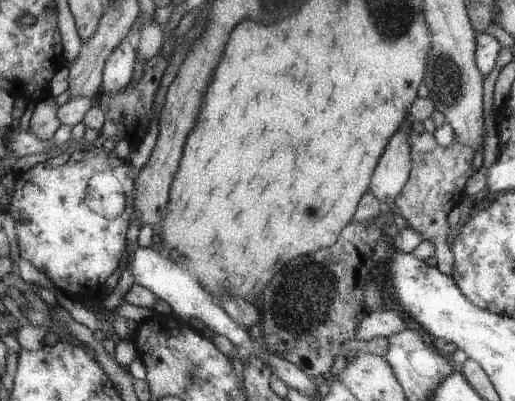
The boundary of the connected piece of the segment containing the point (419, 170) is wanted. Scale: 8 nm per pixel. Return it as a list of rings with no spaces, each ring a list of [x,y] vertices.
[[[407,132],[407,142],[409,144],[409,160],[411,160],[411,170],[405,186],[395,198],[395,206],[399,208],[399,214],[405,218],[407,226],[413,228],[423,240],[431,242],[435,248],[435,268],[441,270],[443,274],[451,276],[453,274],[453,252],[449,252],[447,236],[451,232],[447,224],[447,214],[453,206],[459,204],[463,196],[463,186],[471,174],[471,160],[475,154],[475,148],[465,146],[461,142],[451,142],[449,146],[439,146],[429,132],[413,134]]]

